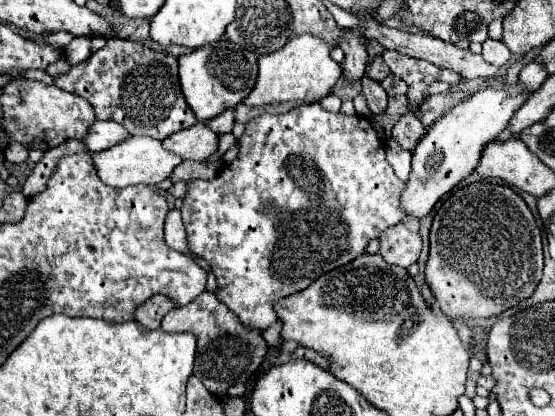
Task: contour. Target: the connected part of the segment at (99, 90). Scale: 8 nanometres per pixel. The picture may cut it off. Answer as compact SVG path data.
M113 37L87 61L53 77L53 81L57 87L87 99L97 119L113 119L131 135L149 135L163 141L169 135L197 123L197 117L187 105L179 85L177 57L151 49L139 41Z

